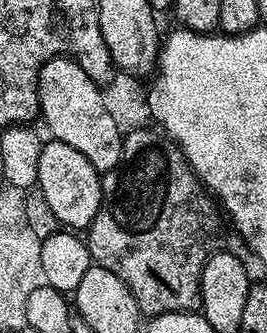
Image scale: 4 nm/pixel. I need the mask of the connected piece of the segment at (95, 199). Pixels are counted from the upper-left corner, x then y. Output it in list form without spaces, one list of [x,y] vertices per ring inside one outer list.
[[[48,139],[42,145],[35,184],[45,202],[49,202],[53,214],[57,214],[60,225],[67,230],[90,228],[97,210],[103,205],[101,174],[91,165],[89,158],[85,158],[85,154],[73,150],[73,146],[65,146],[65,142],[60,140]]]

